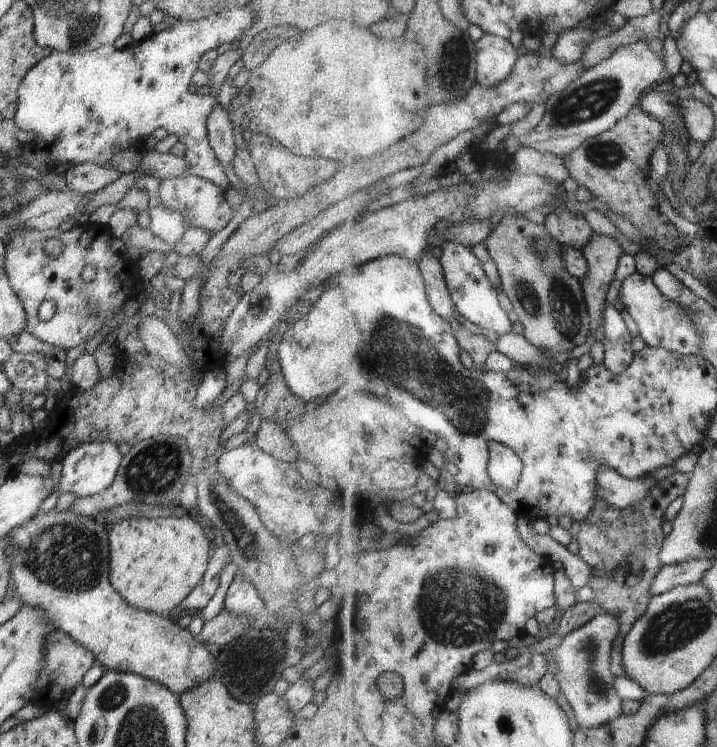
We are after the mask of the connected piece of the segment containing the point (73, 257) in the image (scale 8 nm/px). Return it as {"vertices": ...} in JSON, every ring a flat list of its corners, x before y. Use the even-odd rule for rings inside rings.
{"vertices":[[87,222,45,231,20,229,18,234,5,245,3,270,26,313,26,331,43,343,66,352,90,336,93,338,104,326,104,322,114,321,111,318,137,294,134,288,140,276,137,260,132,260,126,254,115,253,110,248,111,238,108,226],[50,238,56,238,66,246,57,258,45,254,45,242],[84,266,96,268,94,280,85,282,82,279,80,274],[44,300,55,302,56,312,50,320,41,322,38,319,38,307]]}

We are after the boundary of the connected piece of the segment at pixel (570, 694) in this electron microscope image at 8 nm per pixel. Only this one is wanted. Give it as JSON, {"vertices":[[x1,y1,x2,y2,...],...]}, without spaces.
{"vertices":[[612,611,600,613,592,622,576,629,565,637,562,644,552,651,557,662,554,672,561,690,572,703,576,718,582,728,596,729,616,721,624,713,624,700,616,688,618,676,613,673,612,662,622,624]]}

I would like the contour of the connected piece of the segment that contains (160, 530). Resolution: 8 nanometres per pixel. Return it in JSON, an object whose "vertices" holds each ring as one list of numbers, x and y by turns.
{"vertices":[[191,514,174,517,160,517,145,519,144,517,128,517,116,520,109,525,109,581,122,595,122,598,133,607,142,611,169,615,177,611,179,602,182,602,192,589,200,584,212,555,213,544,204,535,203,523]]}

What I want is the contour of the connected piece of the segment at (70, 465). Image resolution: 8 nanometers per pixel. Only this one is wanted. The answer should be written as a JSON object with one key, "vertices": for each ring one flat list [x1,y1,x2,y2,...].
{"vertices":[[92,440,78,445,61,460,63,467,60,477,60,492,72,492,76,497,87,497,102,492,113,483,122,457,118,446,110,441]]}

